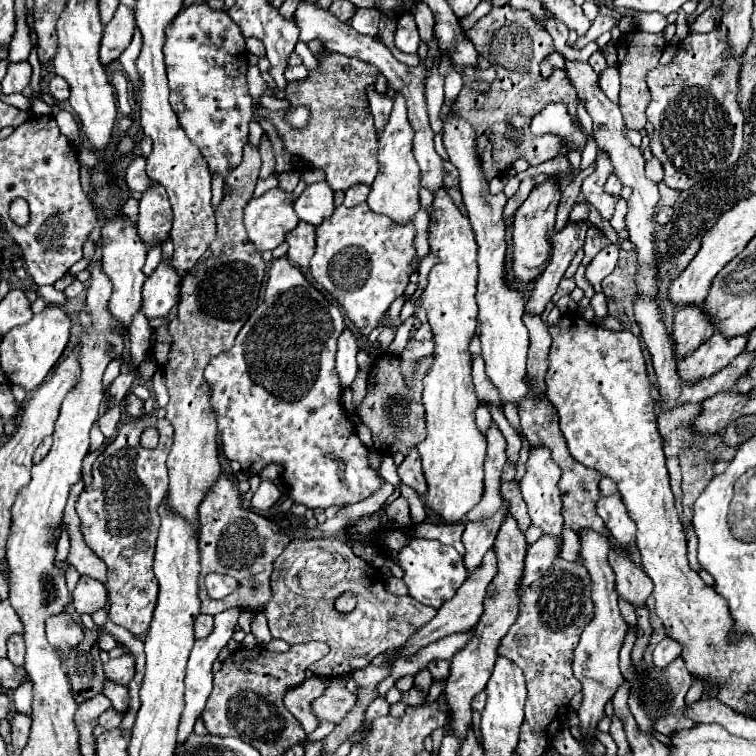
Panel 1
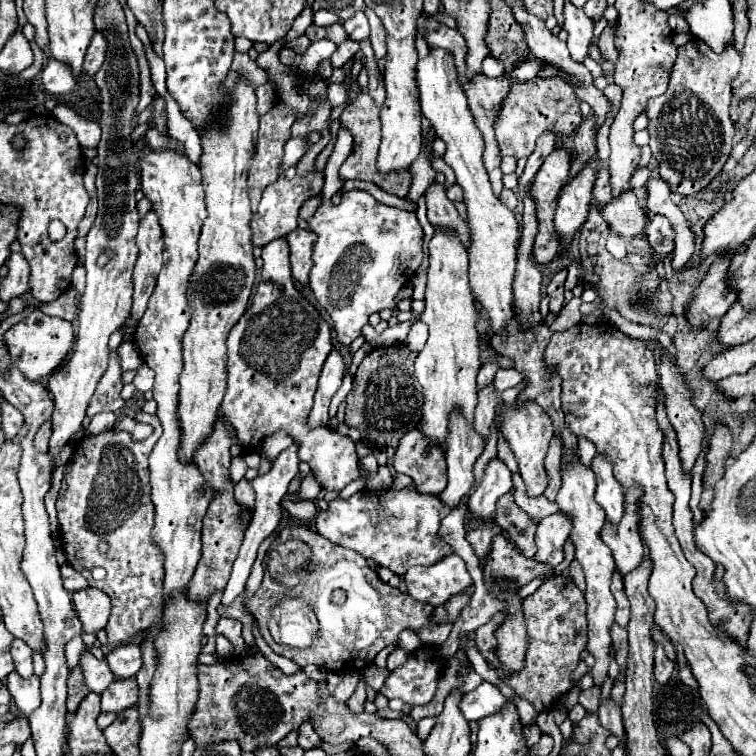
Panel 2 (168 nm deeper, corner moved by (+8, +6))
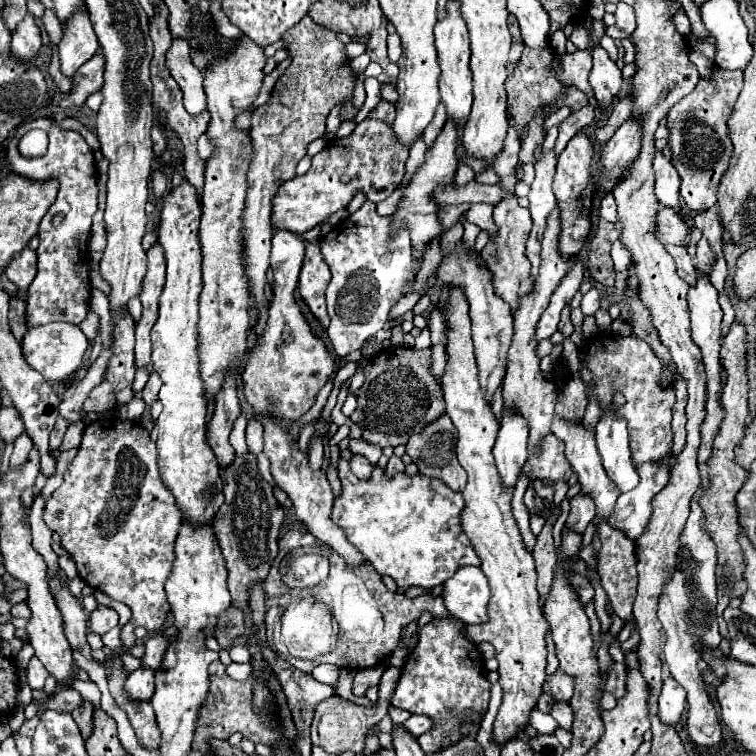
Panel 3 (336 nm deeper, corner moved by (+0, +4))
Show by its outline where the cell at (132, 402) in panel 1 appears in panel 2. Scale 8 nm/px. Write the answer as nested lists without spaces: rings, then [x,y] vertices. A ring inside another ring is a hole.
[[[113,352],[109,356],[109,368],[107,372],[101,376],[97,390],[89,402],[87,408],[87,416],[95,416],[99,412],[117,412],[123,408],[125,400],[121,398],[121,366],[119,366],[119,356],[117,352]]]

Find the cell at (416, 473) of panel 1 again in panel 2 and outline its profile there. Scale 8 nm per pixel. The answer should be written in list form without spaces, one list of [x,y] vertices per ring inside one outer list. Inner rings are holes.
[[[419,430],[407,432],[393,456],[393,468],[413,478],[421,494],[441,494],[447,486],[445,454],[439,446],[423,440]]]

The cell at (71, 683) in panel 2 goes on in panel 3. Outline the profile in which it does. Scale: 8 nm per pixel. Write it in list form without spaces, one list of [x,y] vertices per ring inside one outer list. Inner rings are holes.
[[[85,700],[79,708],[75,708],[75,712],[71,716],[77,722],[83,738],[89,738],[89,732],[93,732],[93,706],[91,706],[91,702]]]

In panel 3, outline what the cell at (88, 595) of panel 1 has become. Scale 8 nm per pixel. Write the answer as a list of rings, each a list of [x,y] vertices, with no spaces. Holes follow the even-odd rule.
[[[99,606],[95,612],[91,612],[89,622],[91,622],[91,624],[89,624],[89,630],[91,630],[91,632],[95,632],[95,634],[105,634],[105,632],[109,632],[111,628],[117,626],[119,616],[117,616],[115,610],[111,610],[111,608],[107,608],[107,606]]]

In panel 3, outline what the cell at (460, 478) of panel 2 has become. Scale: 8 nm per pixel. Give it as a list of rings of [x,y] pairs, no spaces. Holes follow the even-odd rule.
[[[455,286],[449,296],[447,306],[449,334],[447,334],[447,366],[441,378],[447,414],[459,432],[457,438],[457,460],[465,468],[469,480],[467,488],[461,492],[467,508],[461,514],[463,530],[473,542],[479,558],[481,570],[489,578],[491,600],[489,600],[489,624],[467,628],[467,638],[475,644],[487,640],[495,646],[495,658],[499,660],[499,684],[503,686],[503,704],[493,724],[493,742],[503,748],[505,742],[517,738],[525,726],[529,726],[529,716],[537,708],[541,688],[545,682],[547,666],[547,644],[545,634],[549,624],[541,612],[539,592],[535,588],[535,564],[533,556],[525,550],[521,534],[517,530],[515,518],[511,514],[511,498],[515,488],[505,488],[493,460],[493,444],[497,438],[499,422],[485,400],[477,380],[477,362],[473,356],[471,340],[471,320],[469,304],[461,288]],[[491,466],[491,476],[489,476]]]

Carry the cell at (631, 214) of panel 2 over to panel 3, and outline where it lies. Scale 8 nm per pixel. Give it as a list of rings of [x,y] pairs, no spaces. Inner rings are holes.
[[[661,208],[657,212],[657,238],[661,244],[689,246],[689,228],[673,208]]]

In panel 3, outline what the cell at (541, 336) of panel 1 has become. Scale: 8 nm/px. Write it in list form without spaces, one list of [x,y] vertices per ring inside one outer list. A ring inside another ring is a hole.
[[[553,148],[541,156],[541,160],[535,162],[535,180],[531,184],[529,192],[529,212],[533,220],[533,230],[527,240],[527,258],[531,262],[531,280],[539,274],[539,252],[541,252],[541,236],[547,226],[549,212],[557,206],[555,194],[553,194],[553,176],[555,176],[557,156]]]

